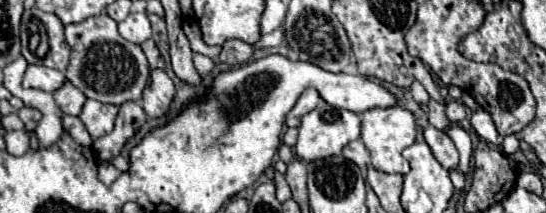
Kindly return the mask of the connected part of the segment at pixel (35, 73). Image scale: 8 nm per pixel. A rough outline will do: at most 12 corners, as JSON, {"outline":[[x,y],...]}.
{"outline":[[29,64],[23,86],[55,92],[65,74],[55,68]]}

